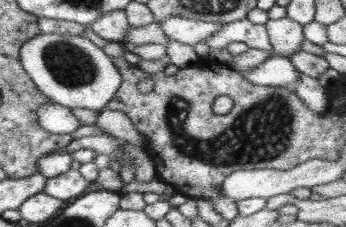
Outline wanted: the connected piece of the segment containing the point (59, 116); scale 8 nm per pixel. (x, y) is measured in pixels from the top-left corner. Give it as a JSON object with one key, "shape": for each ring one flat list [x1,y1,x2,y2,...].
{"shape":[[55,103,43,104,36,113,40,126,52,134,71,135,81,125,69,107]]}

